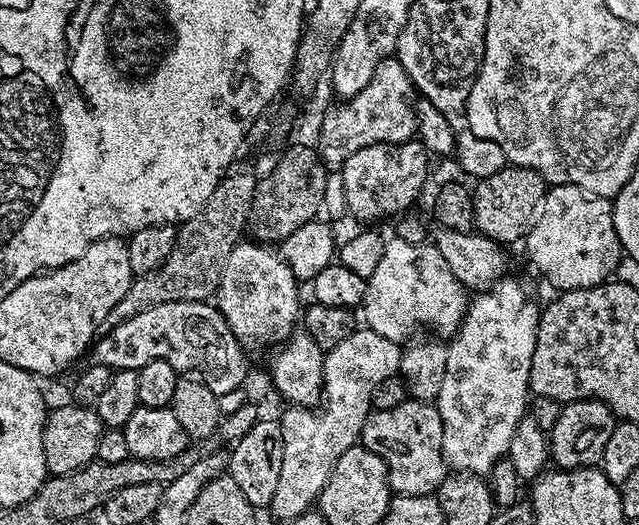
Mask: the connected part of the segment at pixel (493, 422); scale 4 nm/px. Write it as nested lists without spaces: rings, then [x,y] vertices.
[[[510,277],[499,279],[489,290],[475,294],[469,300],[462,326],[447,346],[444,383],[436,400],[440,421],[444,425],[446,462],[455,472],[489,476],[492,468],[509,452],[512,433],[516,433],[516,425],[527,414],[528,400],[532,395],[530,370],[532,353],[536,353],[539,314],[539,304],[530,300],[525,285]]]

